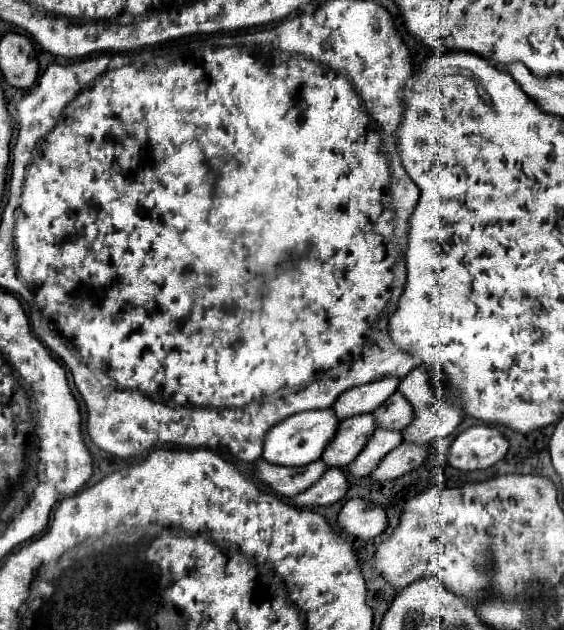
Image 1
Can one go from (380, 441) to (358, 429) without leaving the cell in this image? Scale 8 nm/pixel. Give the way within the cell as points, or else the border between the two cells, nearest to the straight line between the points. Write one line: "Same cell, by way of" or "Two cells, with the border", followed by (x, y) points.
Two cells, with the border (348, 467), (357, 458), (358, 453), (363, 450), (367, 440), (373, 435), (376, 428)

